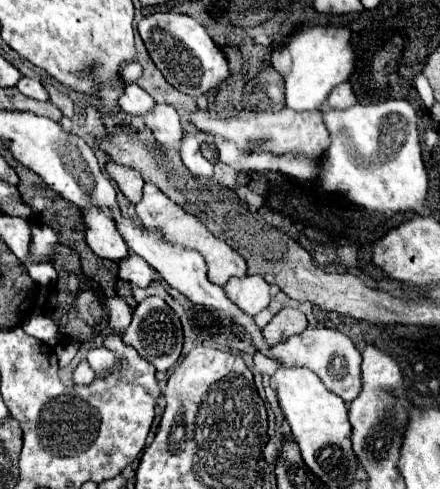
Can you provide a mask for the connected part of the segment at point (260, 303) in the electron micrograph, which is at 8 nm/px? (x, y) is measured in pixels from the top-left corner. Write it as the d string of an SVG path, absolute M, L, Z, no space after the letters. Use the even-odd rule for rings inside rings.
M246 275L242 279L232 277L232 281L224 285L224 291L246 315L256 315L270 305L270 285L260 275Z

